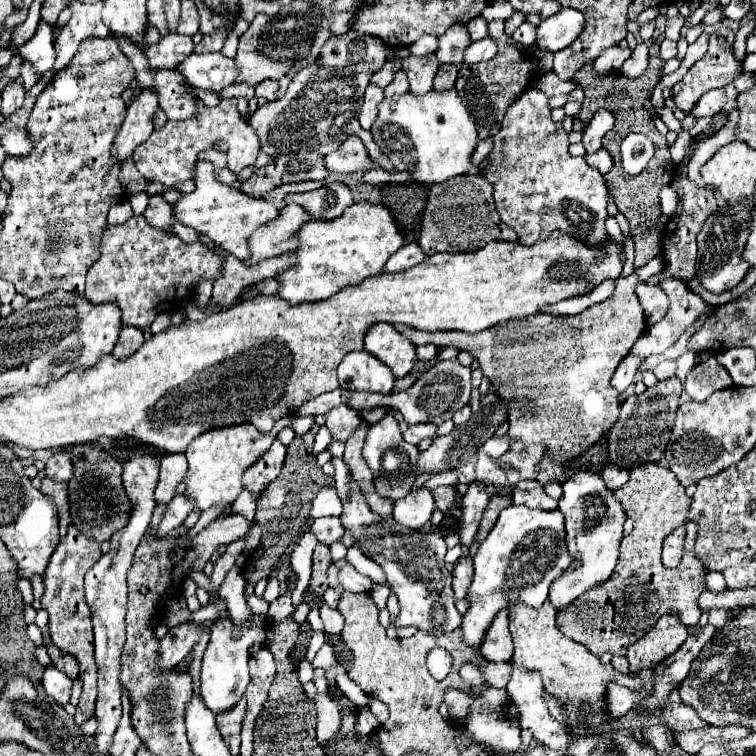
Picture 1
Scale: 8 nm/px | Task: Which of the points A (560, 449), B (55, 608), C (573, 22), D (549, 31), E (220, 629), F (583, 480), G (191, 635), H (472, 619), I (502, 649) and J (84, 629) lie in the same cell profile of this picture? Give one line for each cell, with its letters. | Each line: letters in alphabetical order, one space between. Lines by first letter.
A
B J
C D
E
F
G
H
I

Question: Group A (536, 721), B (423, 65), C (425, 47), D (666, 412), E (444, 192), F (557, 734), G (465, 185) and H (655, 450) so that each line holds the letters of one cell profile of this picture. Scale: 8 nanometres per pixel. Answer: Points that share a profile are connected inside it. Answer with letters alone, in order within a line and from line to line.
A F
B
C
D H
E G

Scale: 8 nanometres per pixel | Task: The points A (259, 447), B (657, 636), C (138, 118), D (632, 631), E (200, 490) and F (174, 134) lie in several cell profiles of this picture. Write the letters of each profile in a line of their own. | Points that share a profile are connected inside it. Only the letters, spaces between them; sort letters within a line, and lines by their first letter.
A E
B
C
D
F

